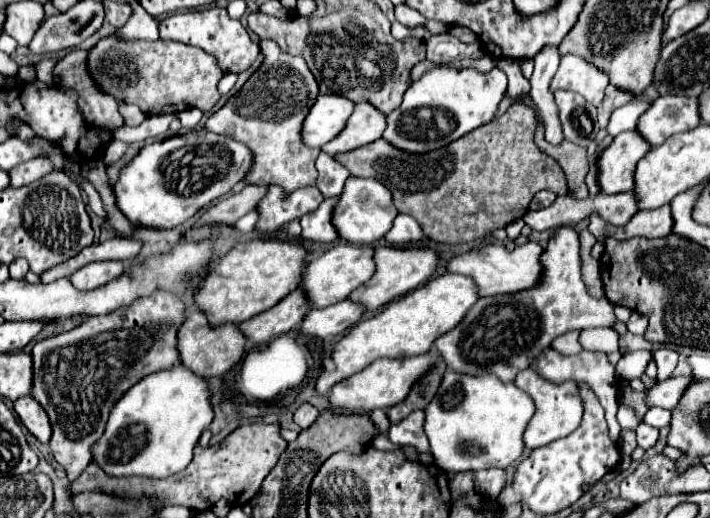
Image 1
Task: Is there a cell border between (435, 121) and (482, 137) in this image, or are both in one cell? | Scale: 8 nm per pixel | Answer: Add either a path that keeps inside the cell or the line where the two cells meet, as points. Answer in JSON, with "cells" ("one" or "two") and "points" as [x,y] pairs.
{"cells":"two","points":[[414,155],[426,155],[449,146],[456,140],[462,139],[462,136],[473,132],[476,128],[489,124],[495,117]]}

